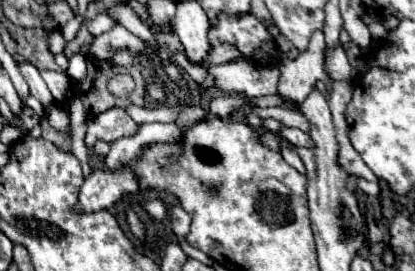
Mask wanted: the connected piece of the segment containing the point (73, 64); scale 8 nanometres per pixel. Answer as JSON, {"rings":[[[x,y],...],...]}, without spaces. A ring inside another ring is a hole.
{"rings":[[[73,55],[71,61],[69,61],[69,69],[67,69],[67,75],[73,79],[73,81],[81,81],[87,73],[87,67],[85,67],[85,57],[83,55]]]}

